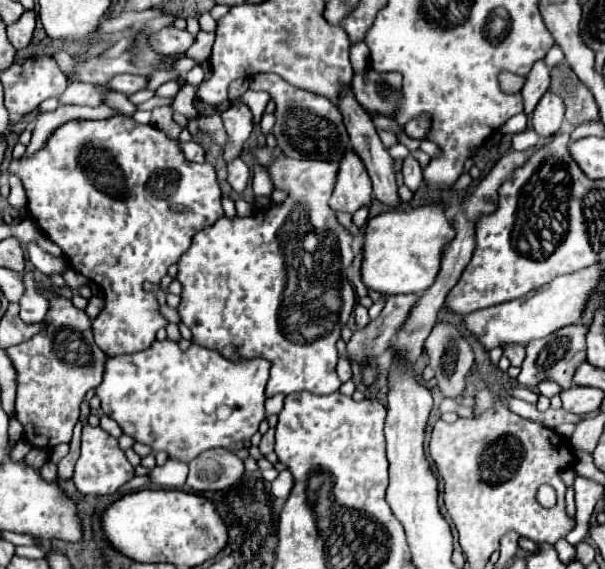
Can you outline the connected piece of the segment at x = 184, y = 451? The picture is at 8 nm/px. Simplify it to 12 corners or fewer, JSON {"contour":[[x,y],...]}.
{"contour":[[154,340],[106,356],[124,434],[190,462],[250,440],[266,360]]}

